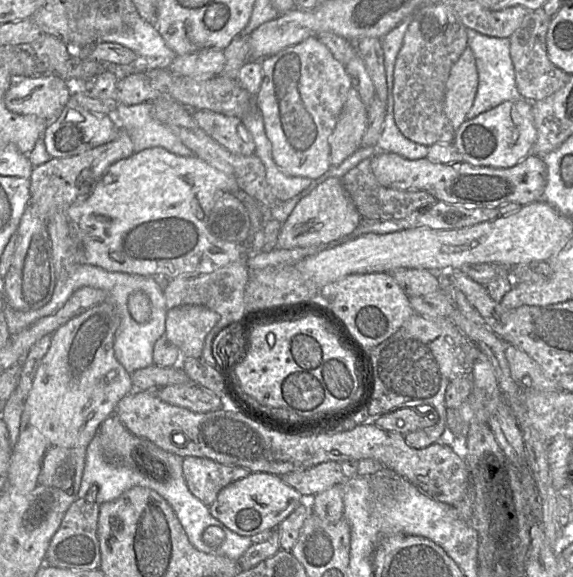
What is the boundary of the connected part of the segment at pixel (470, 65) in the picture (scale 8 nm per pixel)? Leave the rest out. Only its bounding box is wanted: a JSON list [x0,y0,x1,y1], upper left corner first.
[444,46,478,131]

